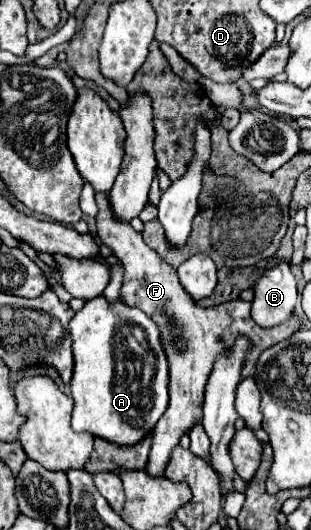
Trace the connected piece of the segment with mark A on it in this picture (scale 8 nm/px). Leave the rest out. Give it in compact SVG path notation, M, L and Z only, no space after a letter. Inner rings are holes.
M104 295L88 301L70 321L70 337L72 337L72 353L74 353L74 375L70 381L70 391L74 399L72 413L72 429L86 431L94 437L102 437L120 447L136 445L146 433L154 429L158 419L168 407L168 359L164 347L160 343L158 325L138 307L124 303L122 299L108 301ZM134 359L146 365L146 375L142 375L142 385L138 381L140 375L134 371Z

